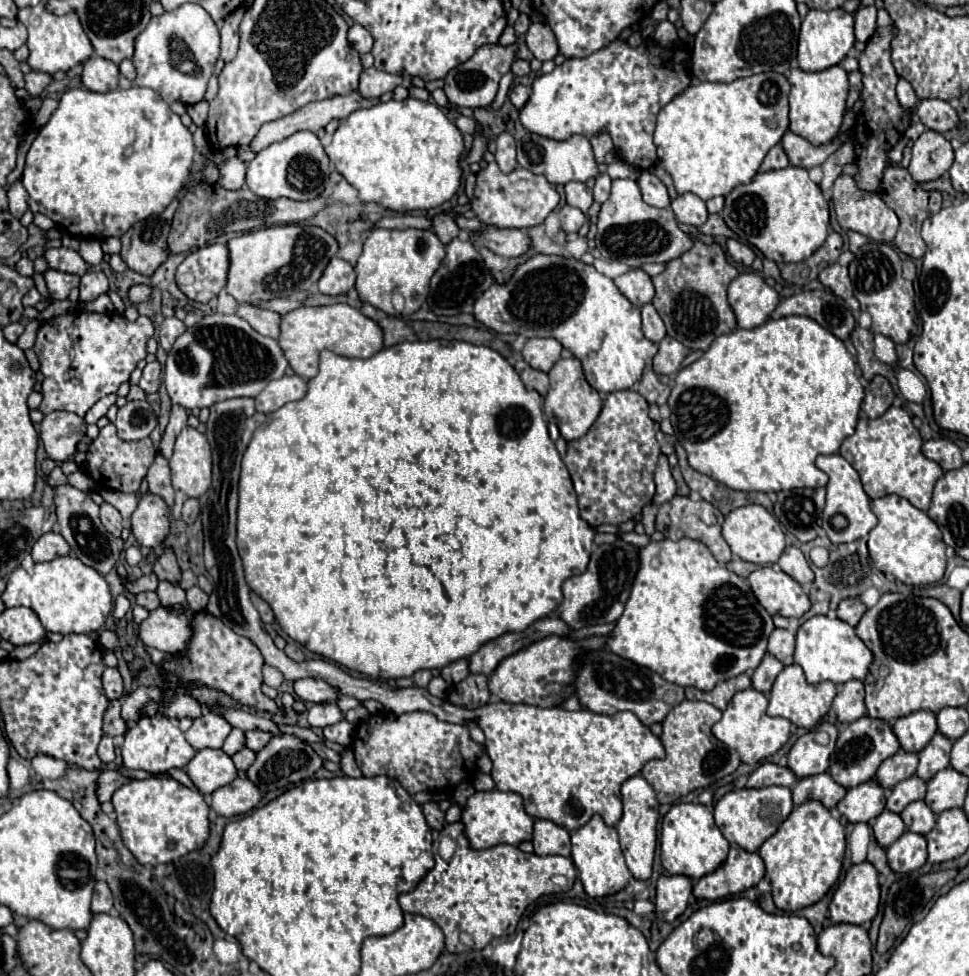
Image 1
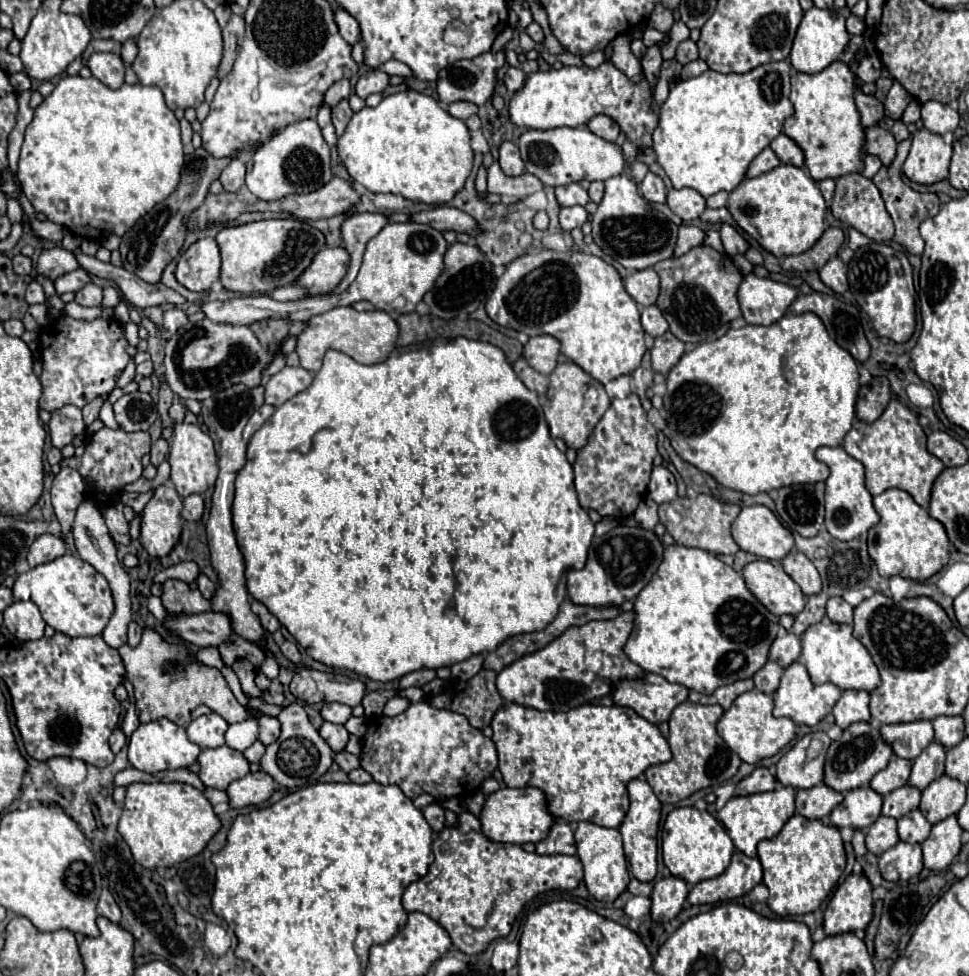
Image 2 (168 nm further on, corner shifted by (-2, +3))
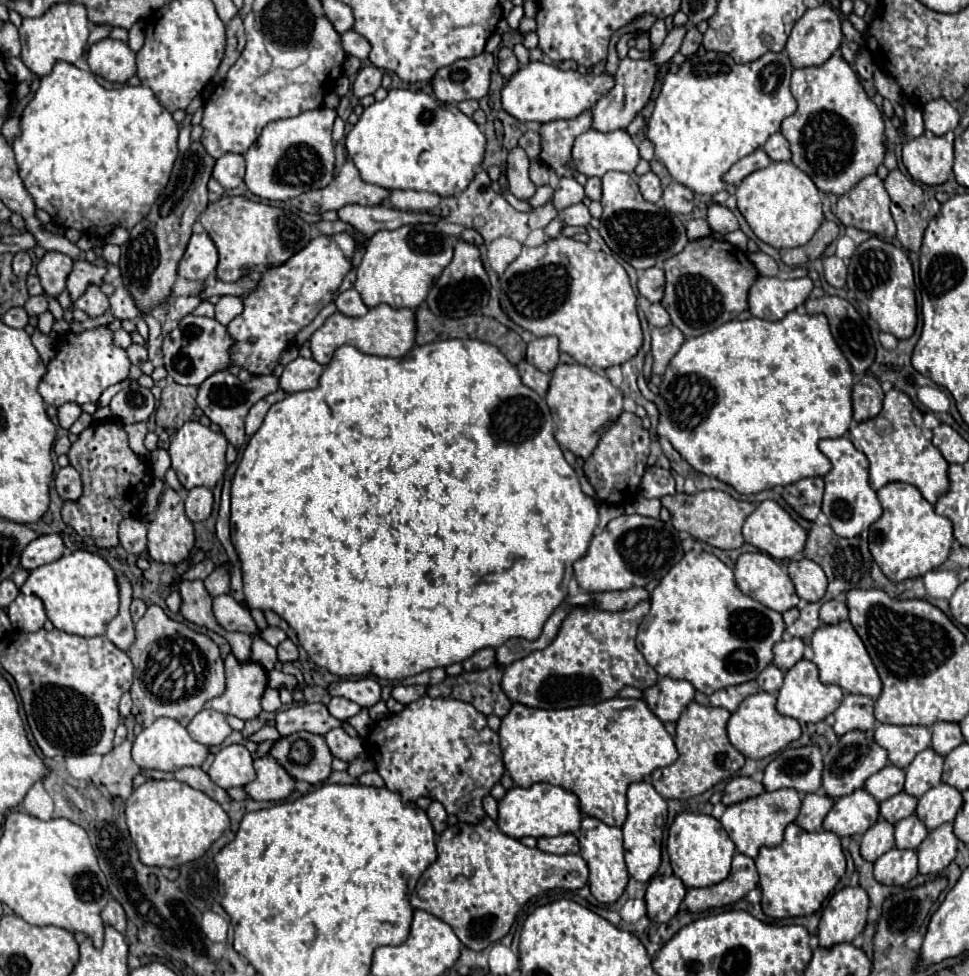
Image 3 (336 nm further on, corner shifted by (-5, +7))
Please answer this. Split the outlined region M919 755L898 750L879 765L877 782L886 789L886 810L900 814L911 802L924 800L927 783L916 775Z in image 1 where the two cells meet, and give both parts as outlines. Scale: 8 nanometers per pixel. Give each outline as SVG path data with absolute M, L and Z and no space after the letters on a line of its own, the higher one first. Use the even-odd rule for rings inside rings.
M900 749L879 765L875 777L882 788L889 791L890 788L894 788L898 782L916 775L918 764L918 753Z
M917 775L898 782L894 788L890 788L886 793L886 810L900 814L909 803L924 800L926 788L926 781Z

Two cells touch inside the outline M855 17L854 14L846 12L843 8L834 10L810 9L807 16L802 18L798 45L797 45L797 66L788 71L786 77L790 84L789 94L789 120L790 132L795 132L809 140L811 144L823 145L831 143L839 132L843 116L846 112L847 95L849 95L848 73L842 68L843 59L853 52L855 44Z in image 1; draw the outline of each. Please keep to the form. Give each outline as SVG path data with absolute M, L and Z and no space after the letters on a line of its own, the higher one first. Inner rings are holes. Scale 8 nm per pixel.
M843 8L810 9L807 16L802 18L797 45L797 67L806 72L820 72L831 66L840 65L843 59L853 52L855 42L854 14L849 14Z
M842 65L831 66L820 72L806 72L797 66L788 71L787 81L790 84L789 120L790 132L795 132L809 140L811 144L823 145L831 143L839 132L843 116L846 112L847 95L849 95L848 73Z

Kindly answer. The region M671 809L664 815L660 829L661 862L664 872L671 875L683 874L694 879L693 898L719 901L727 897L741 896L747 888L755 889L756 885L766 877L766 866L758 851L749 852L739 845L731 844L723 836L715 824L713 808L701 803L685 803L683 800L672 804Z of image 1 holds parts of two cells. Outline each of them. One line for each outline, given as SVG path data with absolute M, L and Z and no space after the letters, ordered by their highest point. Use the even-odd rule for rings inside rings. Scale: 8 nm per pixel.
M683 800L672 804L664 815L660 829L661 862L664 872L671 875L683 874L698 879L713 872L727 859L731 843L715 824L713 808L701 803L685 803Z
M731 844L727 859L713 872L694 881L692 895L695 899L719 901L741 896L747 888L755 889L766 877L766 866L758 851L749 852Z

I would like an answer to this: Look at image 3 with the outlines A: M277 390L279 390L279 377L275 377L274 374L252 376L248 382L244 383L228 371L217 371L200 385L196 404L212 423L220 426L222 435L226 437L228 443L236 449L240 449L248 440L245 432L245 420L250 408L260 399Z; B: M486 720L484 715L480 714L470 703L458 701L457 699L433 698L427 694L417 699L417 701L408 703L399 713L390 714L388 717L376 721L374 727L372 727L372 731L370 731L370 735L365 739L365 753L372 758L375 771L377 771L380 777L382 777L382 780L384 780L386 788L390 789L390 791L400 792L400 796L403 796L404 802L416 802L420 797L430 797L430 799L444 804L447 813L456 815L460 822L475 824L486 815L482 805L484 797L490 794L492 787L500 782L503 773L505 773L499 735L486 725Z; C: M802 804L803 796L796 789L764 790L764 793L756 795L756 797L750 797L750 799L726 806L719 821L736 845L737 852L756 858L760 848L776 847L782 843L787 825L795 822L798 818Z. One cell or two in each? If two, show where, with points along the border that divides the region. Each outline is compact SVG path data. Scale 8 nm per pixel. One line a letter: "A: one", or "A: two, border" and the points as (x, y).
A: one
B: one
C: one

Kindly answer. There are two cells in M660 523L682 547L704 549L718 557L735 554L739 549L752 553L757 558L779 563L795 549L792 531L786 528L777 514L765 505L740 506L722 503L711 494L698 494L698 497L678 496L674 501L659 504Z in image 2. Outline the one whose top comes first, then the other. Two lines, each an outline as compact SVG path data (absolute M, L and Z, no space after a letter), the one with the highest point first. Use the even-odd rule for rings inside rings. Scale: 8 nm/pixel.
M698 494L695 499L678 496L678 499L674 499L674 501L659 504L658 515L660 523L675 539L675 544L682 545L682 547L704 549L720 557L735 554L740 549L733 539L731 527L741 509L742 506L722 503L721 500L714 498L711 494Z
M765 505L742 506L731 527L733 539L742 551L779 563L795 549L792 531Z

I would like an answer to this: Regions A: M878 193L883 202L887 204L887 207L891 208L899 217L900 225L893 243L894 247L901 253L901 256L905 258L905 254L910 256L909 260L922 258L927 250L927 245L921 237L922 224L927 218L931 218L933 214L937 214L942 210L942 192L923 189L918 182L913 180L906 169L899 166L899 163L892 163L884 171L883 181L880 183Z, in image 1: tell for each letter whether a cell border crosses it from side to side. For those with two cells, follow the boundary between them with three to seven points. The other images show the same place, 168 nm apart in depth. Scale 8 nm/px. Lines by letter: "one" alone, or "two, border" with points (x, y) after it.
A: one

